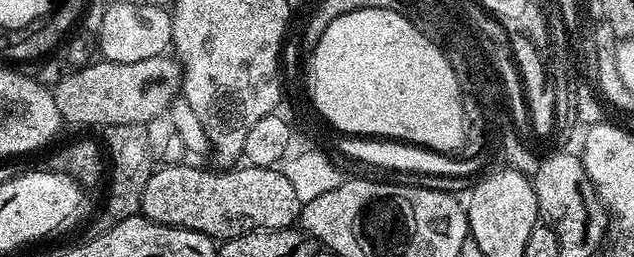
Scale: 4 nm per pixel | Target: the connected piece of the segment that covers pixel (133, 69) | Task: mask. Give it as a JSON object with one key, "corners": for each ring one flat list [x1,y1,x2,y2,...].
{"corners":[[157,54,148,60,136,60,132,64,94,60,84,69,64,76,64,80,60,80,52,87,52,93,63,123,69,125,71,122,74,126,105,128,116,124,132,124,133,122,150,124,153,118,158,118,161,114,163,117,170,110,171,102,179,97,181,76,182,67,179,66,177,57,166,54]]}

